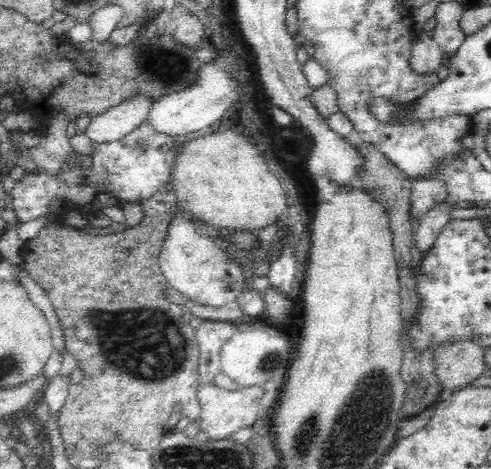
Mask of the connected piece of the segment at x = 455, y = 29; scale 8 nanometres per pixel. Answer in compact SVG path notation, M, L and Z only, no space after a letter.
M456 1L440 3L435 8L436 24L432 37L446 55L446 59L453 56L467 37L459 23L463 11Z

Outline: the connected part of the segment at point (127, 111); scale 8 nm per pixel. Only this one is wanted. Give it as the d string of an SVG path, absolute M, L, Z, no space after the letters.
M144 95L128 99L94 118L83 131L94 145L118 142L146 120L152 101Z

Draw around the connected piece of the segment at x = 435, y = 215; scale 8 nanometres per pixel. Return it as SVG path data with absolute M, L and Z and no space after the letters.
M447 200L445 203L433 206L420 220L415 239L416 248L420 250L423 258L428 256L433 242L440 234L442 228L448 224L451 218L451 212L456 209L458 203Z

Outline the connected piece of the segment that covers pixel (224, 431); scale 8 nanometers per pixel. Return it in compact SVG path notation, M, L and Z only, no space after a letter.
M214 383L200 385L197 392L197 400L201 407L199 430L206 432L212 441L223 441L230 438L234 432L252 426L256 422L261 407L261 399L265 393L262 386L241 387L234 391L228 391L222 387L217 387Z

